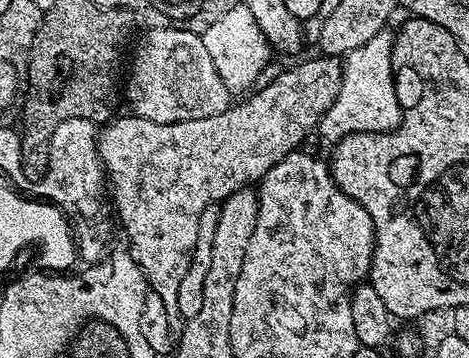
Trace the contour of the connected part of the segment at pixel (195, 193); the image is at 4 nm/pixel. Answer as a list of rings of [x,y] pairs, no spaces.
[[[336,56],[315,57],[282,71],[273,82],[265,81],[259,89],[245,97],[249,97],[245,102],[237,101],[218,116],[185,122],[116,116],[99,131],[96,150],[104,165],[110,194],[112,190],[116,214],[124,225],[122,234],[132,239],[135,269],[143,272],[149,291],[160,297],[162,304],[166,304],[166,316],[173,332],[179,331],[182,326],[178,312],[178,287],[192,263],[192,253],[198,240],[198,220],[202,220],[202,212],[206,212],[210,205],[223,202],[235,190],[263,178],[270,168],[274,168],[274,164],[288,154],[297,153],[303,147],[300,145],[304,137],[319,124],[320,117],[328,109],[333,109],[337,101],[336,93],[340,90],[341,59]]]

